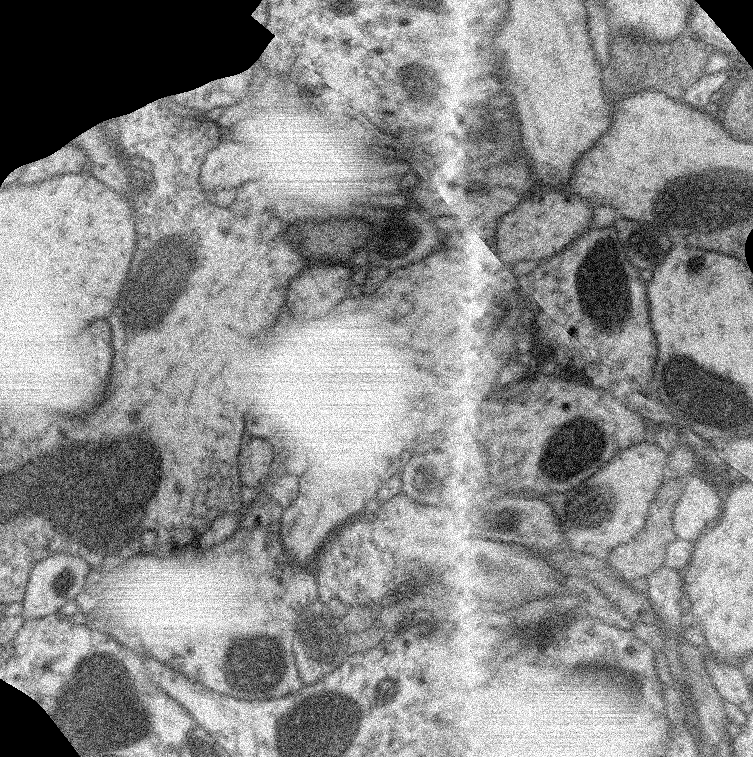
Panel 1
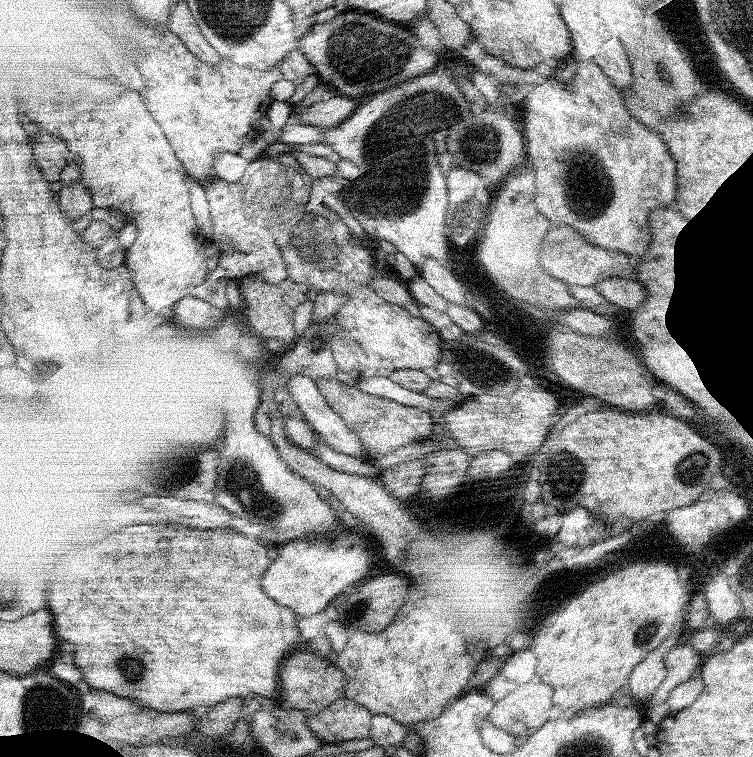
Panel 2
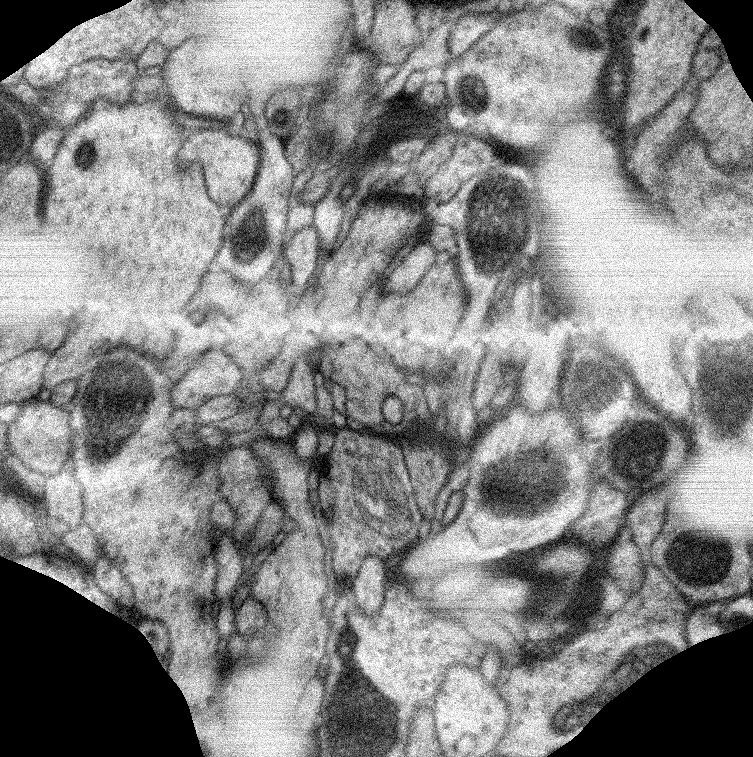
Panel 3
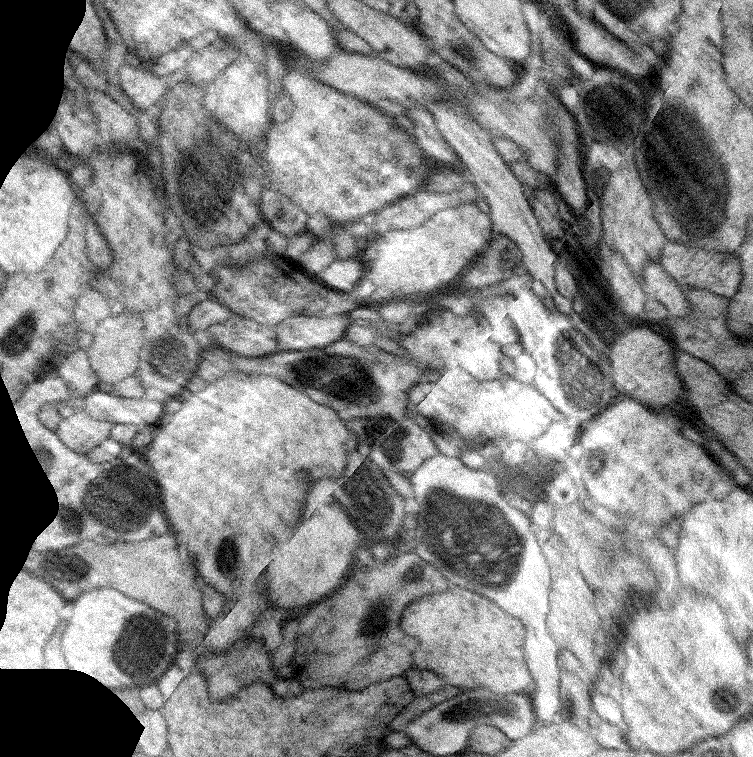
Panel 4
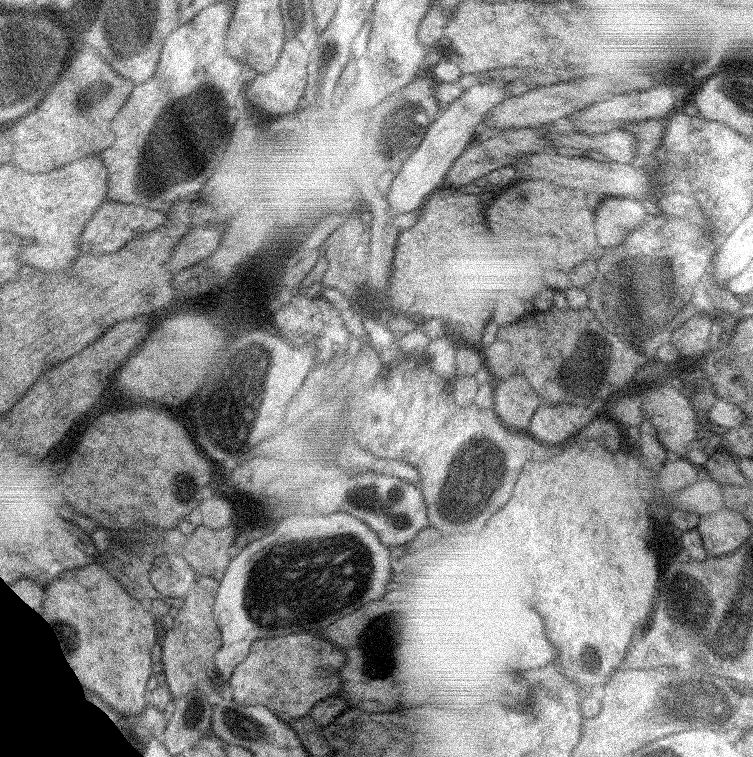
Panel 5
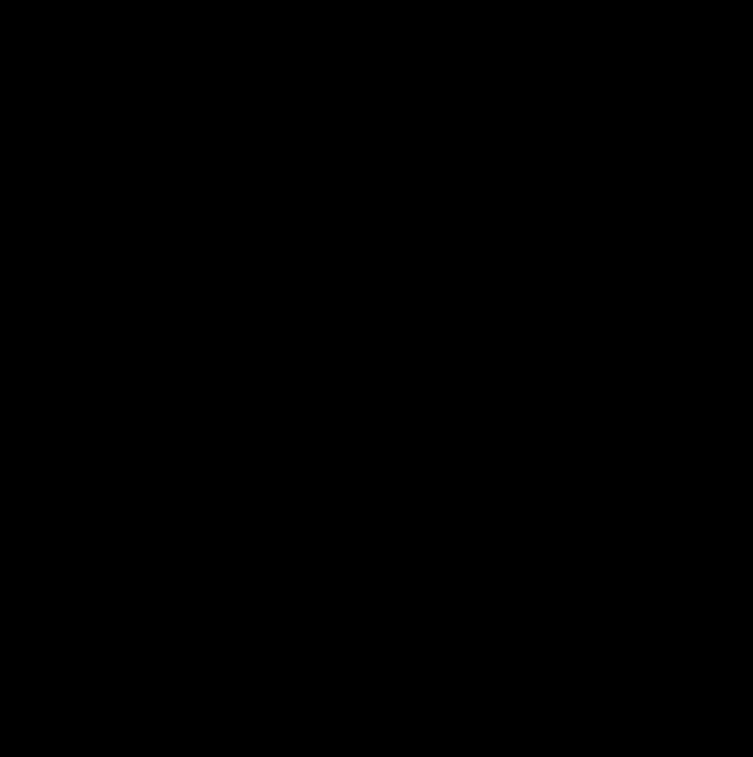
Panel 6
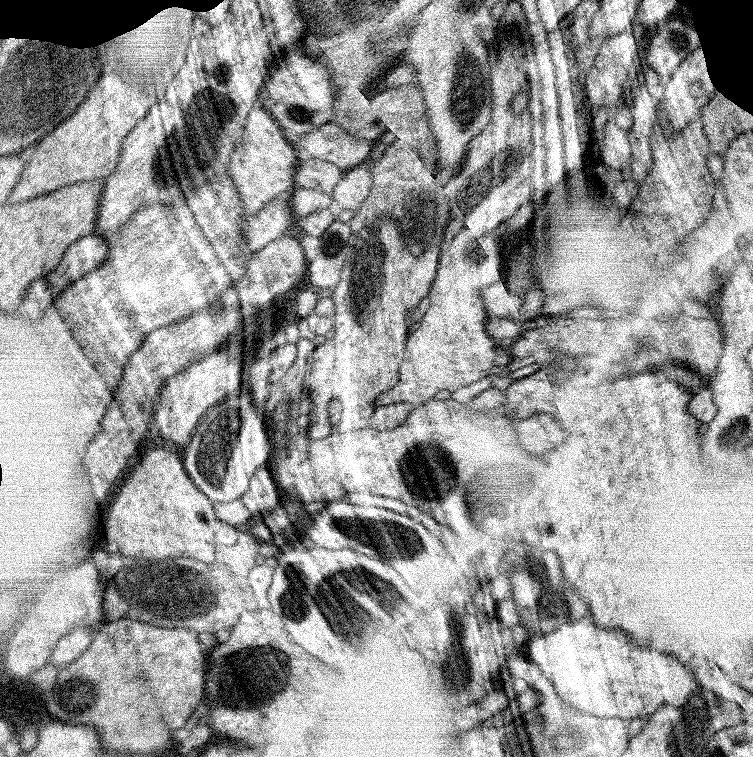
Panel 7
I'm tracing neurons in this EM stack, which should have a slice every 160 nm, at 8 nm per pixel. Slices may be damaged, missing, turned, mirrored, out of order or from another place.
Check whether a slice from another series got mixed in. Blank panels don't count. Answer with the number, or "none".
1

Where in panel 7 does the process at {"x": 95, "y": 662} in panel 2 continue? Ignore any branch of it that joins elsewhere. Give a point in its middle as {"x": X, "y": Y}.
{"x": 620, "y": 476}

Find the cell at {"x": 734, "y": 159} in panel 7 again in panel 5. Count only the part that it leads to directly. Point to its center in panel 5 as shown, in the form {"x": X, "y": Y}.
{"x": 743, "y": 285}

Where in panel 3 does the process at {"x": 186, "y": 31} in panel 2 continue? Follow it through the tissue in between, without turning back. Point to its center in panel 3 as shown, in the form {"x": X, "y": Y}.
{"x": 422, "y": 749}

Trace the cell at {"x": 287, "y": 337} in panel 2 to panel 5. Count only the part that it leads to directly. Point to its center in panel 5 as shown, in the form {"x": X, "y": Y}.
{"x": 454, "y": 223}

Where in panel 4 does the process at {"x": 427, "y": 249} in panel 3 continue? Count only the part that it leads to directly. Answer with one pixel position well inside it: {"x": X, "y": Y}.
{"x": 481, "y": 357}

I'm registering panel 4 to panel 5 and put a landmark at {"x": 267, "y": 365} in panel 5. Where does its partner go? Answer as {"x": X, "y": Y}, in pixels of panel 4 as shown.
{"x": 566, "y": 348}

